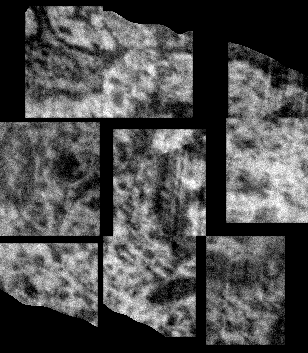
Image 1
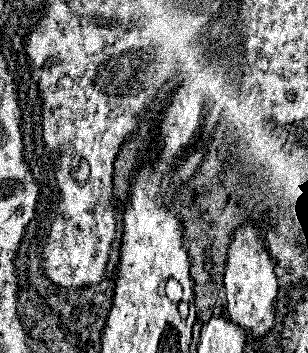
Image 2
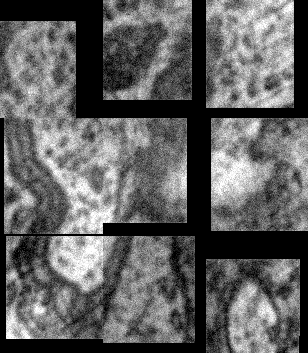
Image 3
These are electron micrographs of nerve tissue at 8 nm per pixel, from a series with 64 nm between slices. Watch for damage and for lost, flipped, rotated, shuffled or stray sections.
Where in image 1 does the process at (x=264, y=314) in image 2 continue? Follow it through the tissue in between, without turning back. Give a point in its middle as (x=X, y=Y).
(x=98, y=32)

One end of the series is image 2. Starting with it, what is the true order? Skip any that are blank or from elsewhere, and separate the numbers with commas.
2, 3, 1

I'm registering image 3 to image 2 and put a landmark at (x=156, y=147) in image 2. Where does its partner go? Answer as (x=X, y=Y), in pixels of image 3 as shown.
(x=150, y=138)

